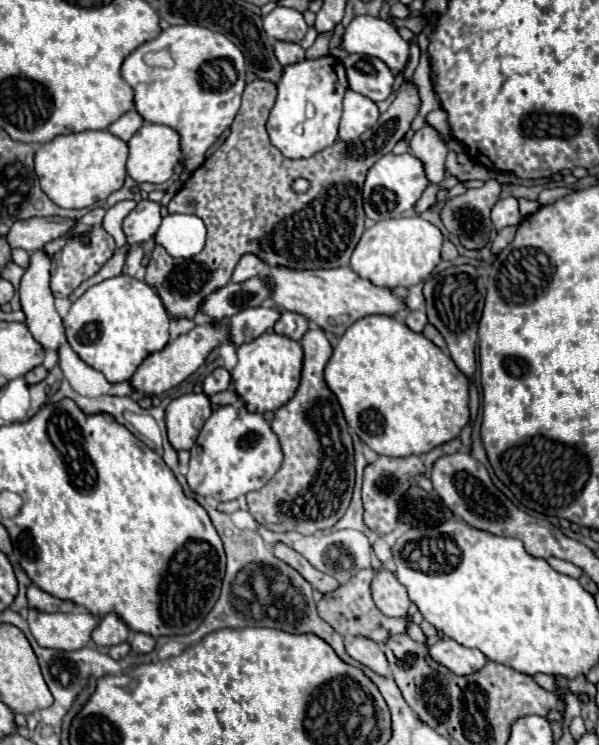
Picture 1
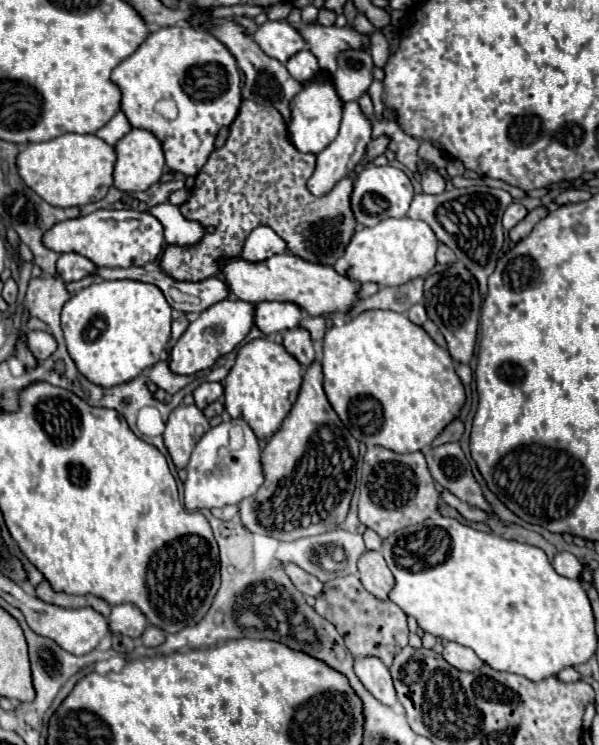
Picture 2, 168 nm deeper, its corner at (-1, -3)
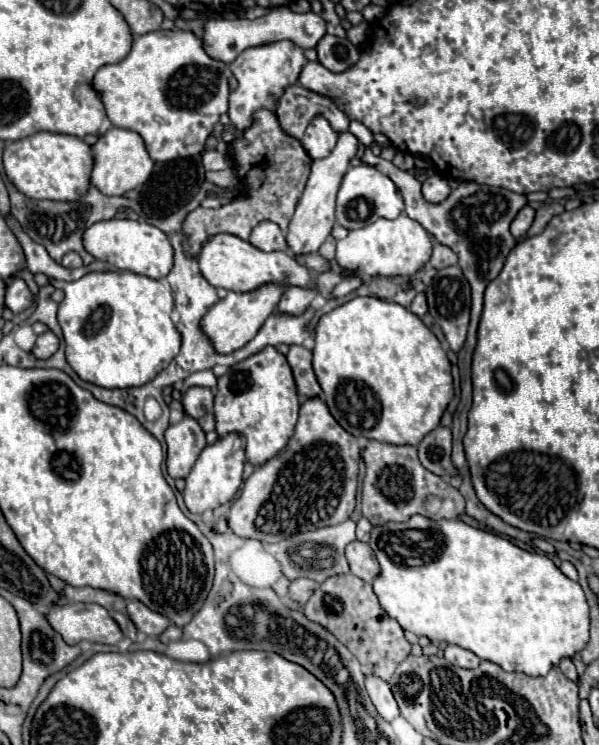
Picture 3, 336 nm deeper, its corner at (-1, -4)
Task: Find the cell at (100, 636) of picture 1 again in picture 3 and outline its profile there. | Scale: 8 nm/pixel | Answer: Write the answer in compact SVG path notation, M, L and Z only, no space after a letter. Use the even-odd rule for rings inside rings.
M130 601L126 611L128 611L130 619L136 623L138 631L144 631L150 637L158 637L170 625L168 617L164 617L162 613L156 613L152 609L148 609L142 601Z

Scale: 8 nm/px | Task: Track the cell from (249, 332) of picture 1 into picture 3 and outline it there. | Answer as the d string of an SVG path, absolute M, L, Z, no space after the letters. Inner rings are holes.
M288 287L286 293L282 295L280 303L278 303L278 311L288 313L288 315L300 315L316 295L318 295L316 287L308 287L308 289Z

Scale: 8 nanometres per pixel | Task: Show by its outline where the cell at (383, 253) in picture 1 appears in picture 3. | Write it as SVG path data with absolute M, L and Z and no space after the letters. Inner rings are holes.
M400 213L396 219L378 219L362 229L350 231L336 245L336 263L348 273L366 273L366 275L414 275L432 255L432 237L430 233L406 213Z

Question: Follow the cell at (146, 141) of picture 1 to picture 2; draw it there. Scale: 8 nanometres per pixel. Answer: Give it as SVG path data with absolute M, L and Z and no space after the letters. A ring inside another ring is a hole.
M130 130L116 146L116 166L114 166L114 186L124 190L124 192L136 192L136 190L148 190L150 186L154 186L166 168L166 160L164 160L164 150L160 140L156 140L156 136L152 136L152 132L148 130Z

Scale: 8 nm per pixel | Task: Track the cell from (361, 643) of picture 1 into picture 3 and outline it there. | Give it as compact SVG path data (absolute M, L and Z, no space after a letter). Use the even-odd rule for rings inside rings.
M368 675L366 677L366 691L378 711L378 715L386 721L392 721L394 717L398 717L398 705L396 705L396 699L390 691L390 685L374 675Z

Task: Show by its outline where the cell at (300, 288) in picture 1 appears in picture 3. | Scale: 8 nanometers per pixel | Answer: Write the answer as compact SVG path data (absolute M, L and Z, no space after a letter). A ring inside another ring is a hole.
M218 233L204 241L198 257L198 267L202 277L212 287L224 287L228 291L252 291L264 283L286 283L298 287L312 287L310 273L302 263L296 263L286 251L262 251L256 249L250 241L244 241L232 233Z

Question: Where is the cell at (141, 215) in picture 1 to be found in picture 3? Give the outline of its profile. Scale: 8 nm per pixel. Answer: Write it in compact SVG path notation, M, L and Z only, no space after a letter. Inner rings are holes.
M110 219L94 223L84 233L84 247L90 255L100 261L108 261L116 269L132 271L150 279L166 277L174 265L174 249L168 235L150 223L138 223L130 219Z

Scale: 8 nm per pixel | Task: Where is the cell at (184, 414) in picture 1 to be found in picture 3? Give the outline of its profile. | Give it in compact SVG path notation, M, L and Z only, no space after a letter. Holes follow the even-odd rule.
M184 415L184 419L166 429L166 471L172 479L186 477L196 463L196 457L206 447L204 431L198 421Z

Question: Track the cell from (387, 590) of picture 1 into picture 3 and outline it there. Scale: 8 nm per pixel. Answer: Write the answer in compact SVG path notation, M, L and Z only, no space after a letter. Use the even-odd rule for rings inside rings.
M352 541L346 545L346 559L348 559L348 565L350 565L350 571L364 579L364 581L372 581L378 571L380 571L380 565L376 561L376 555L372 553L370 545L368 543L362 543L362 541Z

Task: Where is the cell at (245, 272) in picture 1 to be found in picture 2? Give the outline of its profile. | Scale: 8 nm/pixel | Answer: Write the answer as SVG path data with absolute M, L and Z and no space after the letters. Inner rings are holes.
M258 226L242 248L242 258L248 262L264 262L274 254L286 252L284 240L268 226Z

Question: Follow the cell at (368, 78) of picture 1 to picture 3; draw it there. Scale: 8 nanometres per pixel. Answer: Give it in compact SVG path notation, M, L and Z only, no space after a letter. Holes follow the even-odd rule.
M328 33L318 41L316 53L318 53L318 63L322 63L326 69L336 73L354 65L360 57L358 47L354 47L348 39L334 37Z

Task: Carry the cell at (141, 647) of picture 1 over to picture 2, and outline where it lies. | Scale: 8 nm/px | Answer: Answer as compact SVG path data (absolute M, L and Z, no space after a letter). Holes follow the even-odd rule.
M148 626L148 628L144 630L144 636L140 636L142 644L148 646L148 648L160 646L160 644L164 642L164 638L166 638L166 634L164 634L160 628L156 628L156 626Z

